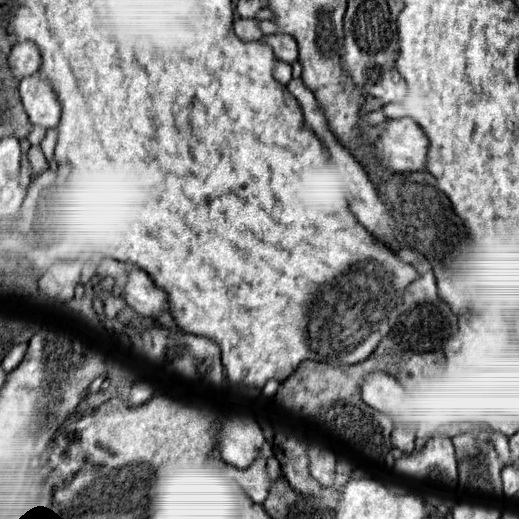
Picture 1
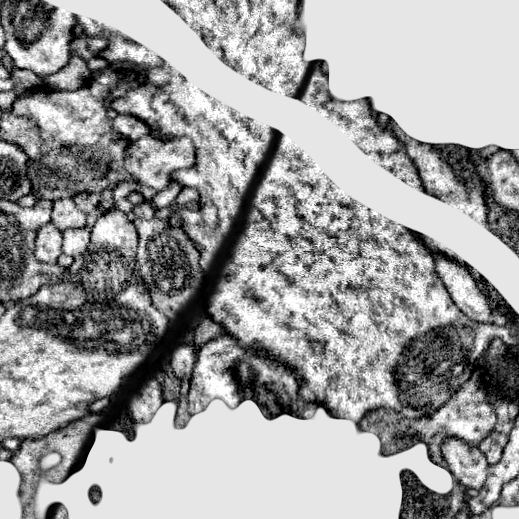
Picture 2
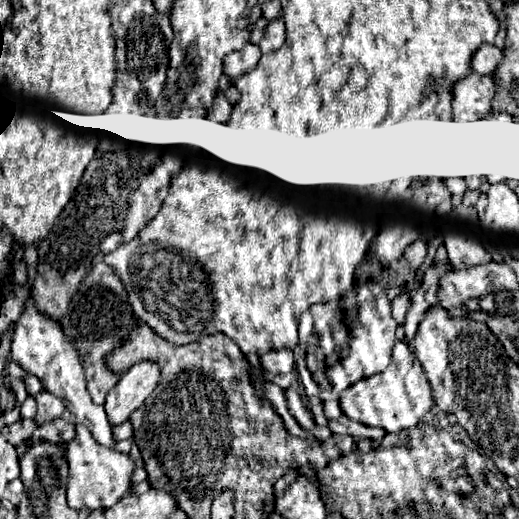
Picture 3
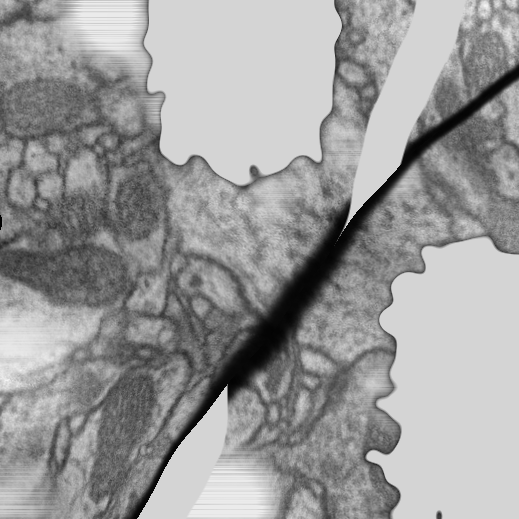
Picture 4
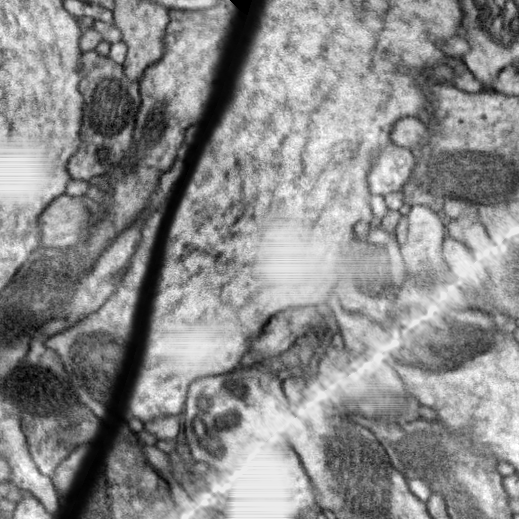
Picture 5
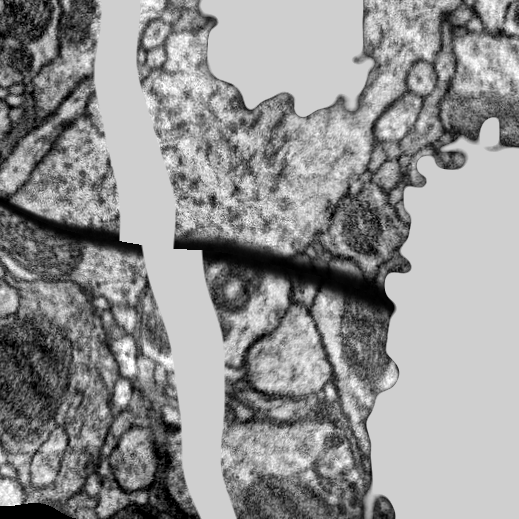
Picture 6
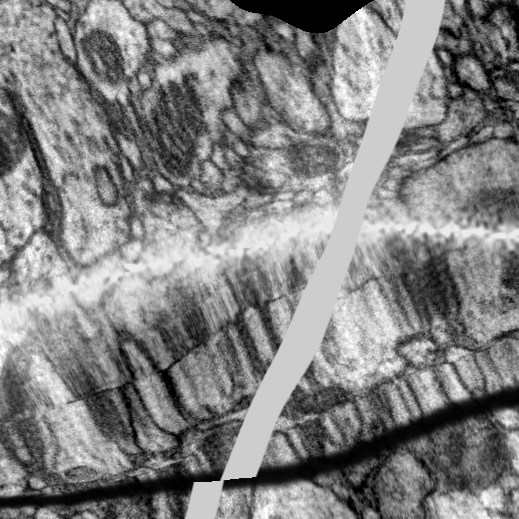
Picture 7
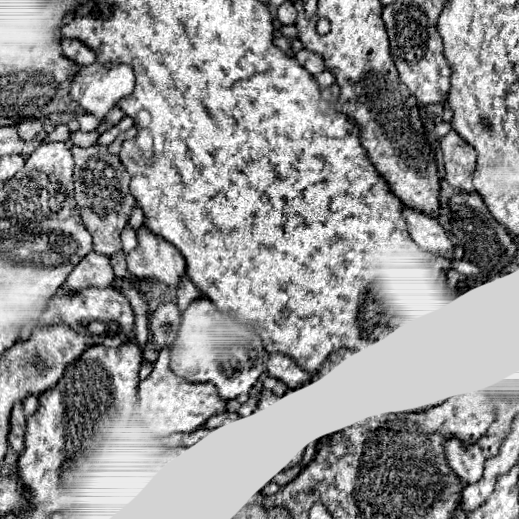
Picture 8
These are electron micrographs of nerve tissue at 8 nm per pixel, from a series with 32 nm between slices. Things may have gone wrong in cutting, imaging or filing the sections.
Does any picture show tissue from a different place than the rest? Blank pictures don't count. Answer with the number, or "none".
7

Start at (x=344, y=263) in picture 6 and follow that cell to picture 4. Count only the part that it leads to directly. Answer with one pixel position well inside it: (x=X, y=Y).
(x=150, y=295)

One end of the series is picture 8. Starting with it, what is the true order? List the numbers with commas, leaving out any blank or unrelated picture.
8, 2, 4, 3, 5, 1, 6

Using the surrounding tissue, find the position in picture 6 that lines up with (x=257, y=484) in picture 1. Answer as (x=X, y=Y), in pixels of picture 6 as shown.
(x=107, y=502)

